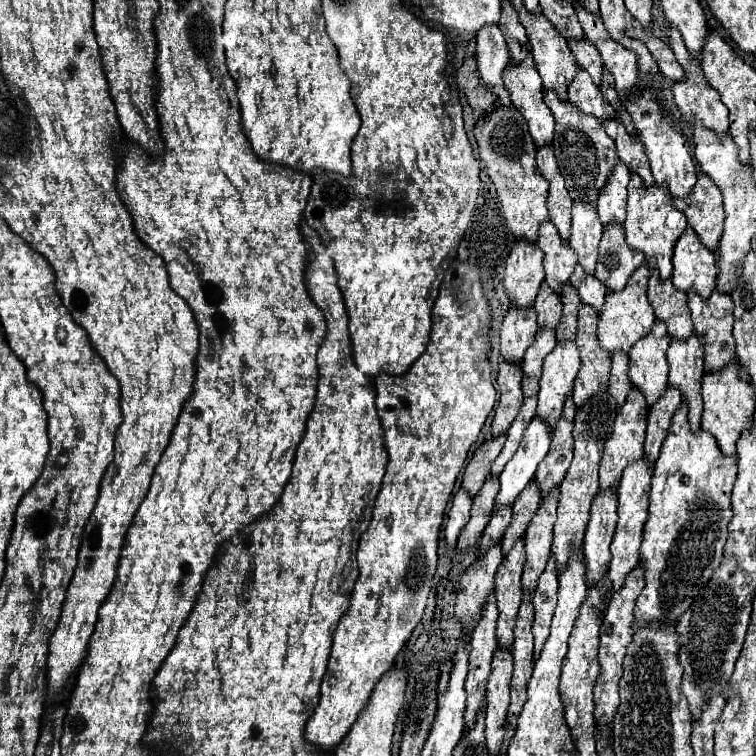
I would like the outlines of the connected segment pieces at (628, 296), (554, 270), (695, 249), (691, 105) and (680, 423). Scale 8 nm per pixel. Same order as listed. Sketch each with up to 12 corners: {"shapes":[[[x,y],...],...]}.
{"shapes":[[[640,265],[620,293],[608,293],[598,341],[628,351],[654,323]],[[550,221],[540,225],[546,283],[560,295],[574,265],[574,249]],[[690,225],[674,245],[672,283],[702,299],[716,287],[716,257]],[[680,33],[668,41],[686,73],[674,83],[674,101],[690,123],[726,133],[728,107],[708,85],[700,61]],[[688,407],[654,467],[634,627],[718,569],[736,457]]]}

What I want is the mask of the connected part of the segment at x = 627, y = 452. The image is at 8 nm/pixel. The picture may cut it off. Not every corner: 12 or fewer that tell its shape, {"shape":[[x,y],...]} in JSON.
{"shape":[[632,387],[604,445],[600,489],[642,459],[648,403]]}

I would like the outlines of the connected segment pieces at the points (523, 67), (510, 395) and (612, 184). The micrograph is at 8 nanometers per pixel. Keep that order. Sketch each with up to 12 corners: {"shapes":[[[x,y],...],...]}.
{"shapes":[[[532,53],[510,61],[504,87],[536,147],[552,141],[554,117],[542,99]],[[502,361],[494,437],[508,431],[524,399],[522,367]],[[618,161],[598,197],[604,225],[624,221],[628,167]]]}

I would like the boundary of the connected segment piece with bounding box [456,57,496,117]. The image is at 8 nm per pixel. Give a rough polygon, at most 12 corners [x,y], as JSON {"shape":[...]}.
{"shape":[[476,57],[456,73],[476,117],[494,109],[496,95],[480,79]]}

